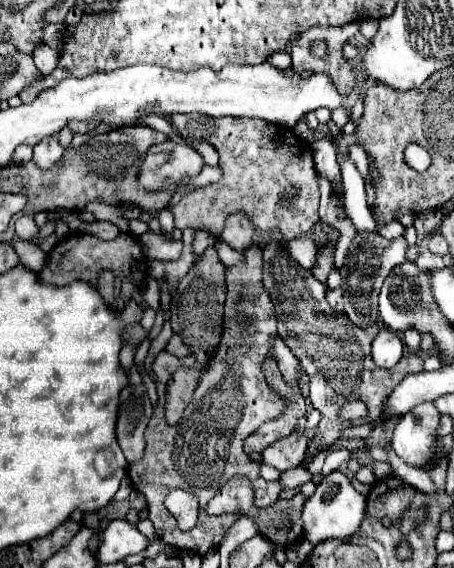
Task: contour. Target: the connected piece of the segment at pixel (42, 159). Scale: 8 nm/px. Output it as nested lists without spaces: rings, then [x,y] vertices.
[[[46,137],[42,143],[38,143],[34,147],[34,163],[38,169],[46,171],[50,167],[54,167],[54,163],[60,163],[64,155],[64,147],[60,147],[56,137]]]

